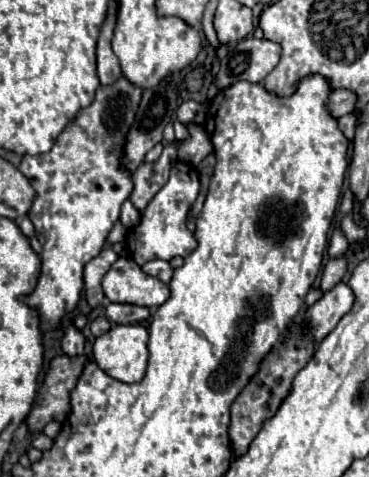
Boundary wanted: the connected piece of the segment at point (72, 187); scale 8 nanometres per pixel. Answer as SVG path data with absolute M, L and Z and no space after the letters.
M120 77L116 83L108 87L100 87L96 91L94 101L84 111L80 111L80 115L64 129L64 133L48 153L24 155L22 163L18 165L18 169L26 175L32 189L36 191L36 199L28 209L28 219L36 227L36 237L42 243L42 253L40 253L42 271L38 277L38 285L34 287L32 293L24 295L24 303L36 309L40 319L48 321L50 325L58 325L66 313L76 309L84 287L82 281L84 265L102 251L112 225L118 221L122 203L132 193L132 177L128 171L120 169L120 155L124 151L126 133L138 111L140 97L142 97L142 89L124 77Z

